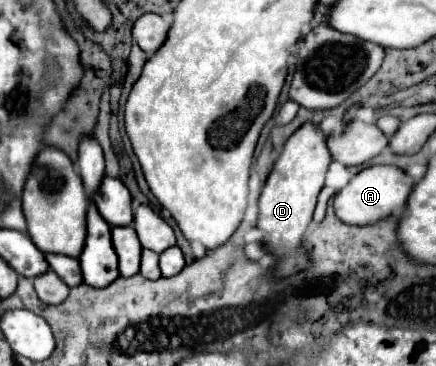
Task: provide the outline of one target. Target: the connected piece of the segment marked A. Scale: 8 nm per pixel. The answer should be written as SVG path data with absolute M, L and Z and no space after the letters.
M370 166L358 172L334 198L334 212L344 224L354 226L366 226L382 216L390 216L396 210L402 210L406 204L406 198L414 186L414 180L404 174L396 166Z

